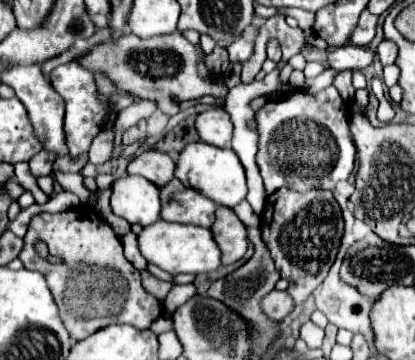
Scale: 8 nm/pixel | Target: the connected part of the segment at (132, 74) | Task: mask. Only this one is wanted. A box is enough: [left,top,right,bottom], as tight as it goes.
[77,31,229,115]

